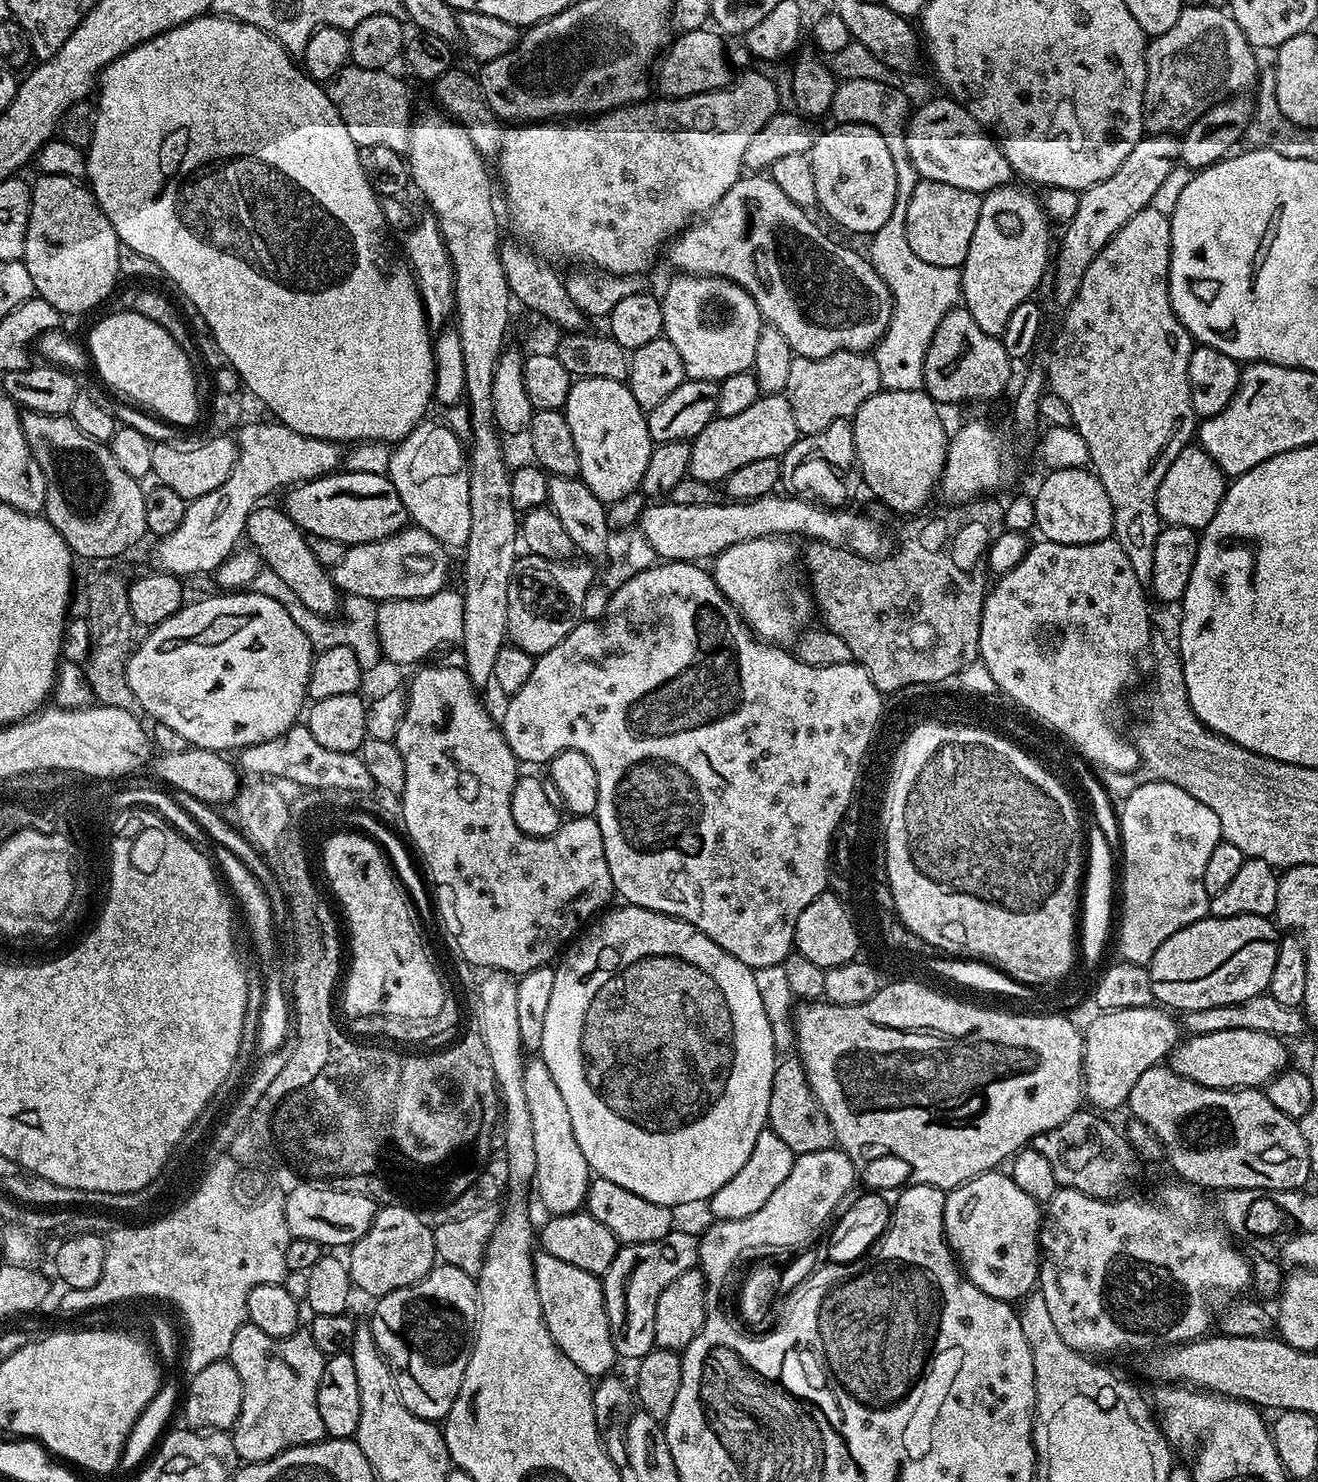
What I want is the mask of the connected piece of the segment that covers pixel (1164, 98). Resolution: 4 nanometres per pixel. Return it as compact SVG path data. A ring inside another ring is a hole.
M1196 4L1186 6L1178 14L1178 22L1174 22L1174 26L1170 26L1170 30L1166 30L1166 34L1158 34L1151 37L1147 41L1146 51L1144 53L1144 61L1146 62L1146 86L1144 87L1144 131L1145 133L1183 133L1198 117L1202 115L1207 108L1213 108L1215 104L1219 104L1222 100L1227 100L1237 94L1243 93L1244 87L1252 80L1252 75L1256 72L1256 56L1257 53L1252 47L1252 43L1248 41L1242 34L1242 30L1234 22L1234 18L1227 11L1224 12L1220 8L1211 8L1208 4Z

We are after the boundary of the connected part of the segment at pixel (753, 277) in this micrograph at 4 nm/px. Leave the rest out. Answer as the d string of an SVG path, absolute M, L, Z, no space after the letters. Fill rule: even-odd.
M744 174L734 182L734 186L730 186L730 190L726 190L726 194L722 194L722 198L709 212L704 213L695 223L685 228L679 236L667 245L666 256L668 252L669 262L681 273L699 274L701 276L727 276L738 286L746 289L750 298L754 298L761 317L767 323L773 324L778 330L782 330L782 338L786 338L786 342L790 342L792 351L796 356L822 358L835 352L868 352L875 349L877 342L884 337L886 327L886 289L882 278L878 278L878 274L873 270L872 264L867 258L861 253L859 256L852 248L843 248L842 245L835 244L808 216L811 215L805 209L799 208L794 202L790 202L790 198L786 198L786 194L782 194L782 190L778 190L778 186L773 182L771 175Z

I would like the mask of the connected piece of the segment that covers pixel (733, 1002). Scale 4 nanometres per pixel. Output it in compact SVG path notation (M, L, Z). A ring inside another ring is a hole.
M620 907L624 908L605 911L555 965L554 990L546 1006L546 1022L542 1025L538 1056L546 1062L546 1070L550 1070L558 1091L562 1093L570 1114L570 1126L574 1126L574 1138L578 1138L578 1146L582 1146L589 1169L596 1176L618 1182L618 1186L626 1186L626 1190L634 1190L634 1194L638 1194L638 1198L646 1198L646 1202L658 1202L676 1210L679 1204L708 1201L715 1192L722 1190L722 1186L726 1186L726 1182L730 1182L730 1178L734 1178L734 1174L738 1174L738 1170L742 1170L746 1158L750 1158L750 1150L754 1150L758 1134L766 1130L770 1086L774 1082L778 1053L770 1021L766 1018L757 983L754 982L753 969L738 962L738 958L722 950L722 946L706 938L706 934L685 920L676 920L645 908Z

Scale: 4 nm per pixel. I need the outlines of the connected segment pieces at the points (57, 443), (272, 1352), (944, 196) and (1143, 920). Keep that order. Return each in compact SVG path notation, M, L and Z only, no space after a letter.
M24 410L20 421L26 442L46 478L43 515L62 534L70 551L88 560L108 560L122 555L146 536L145 489L141 481L114 462L107 443L82 434L71 415L51 416Z
M245 1322L230 1342L227 1359L242 1378L242 1410L230 1435L244 1464L257 1464L294 1446L325 1439L322 1414L318 1414L318 1382L326 1358L306 1330L297 1330L291 1336L271 1336Z
M922 180L914 186L910 194L910 202L906 206L906 242L910 242L910 250L922 258L922 262L930 262L930 266L943 268L960 268L966 254L970 250L970 238L974 238L974 226L978 226L981 193L970 190L958 190L958 186L946 186L946 182Z
M1150 780L1137 783L1136 789L1129 796L1123 797L1121 804L1124 805L1119 805L1118 817L1122 855L1124 854L1124 909L1121 912L1119 909L1118 912L1118 928L1120 924L1119 959L1129 964L1142 964L1147 966L1151 964L1154 954L1158 950L1158 946L1162 946L1162 942L1166 942L1166 938L1170 938L1170 934L1174 934L1178 930L1182 930L1186 926L1190 926L1194 922L1198 922L1209 915L1208 902L1210 897L1206 886L1202 882L1202 874L1206 874L1206 862L1209 860L1212 851L1214 851L1214 846L1220 844L1222 837L1220 827L1218 826L1218 814L1214 814L1214 810L1210 810L1210 806L1204 805L1203 802L1198 802L1198 798L1194 798L1194 794L1186 794L1186 790L1182 790L1170 782Z

